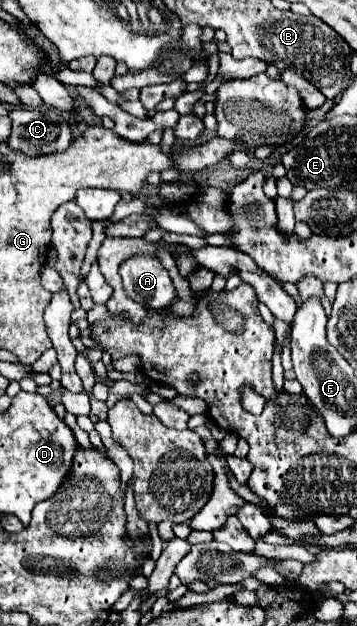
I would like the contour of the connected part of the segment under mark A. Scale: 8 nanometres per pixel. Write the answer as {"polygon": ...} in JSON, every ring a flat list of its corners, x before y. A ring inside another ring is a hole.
{"polygon":[[135,255,119,267,119,275,125,293,147,309,167,309,179,299,169,271,157,257]]}

